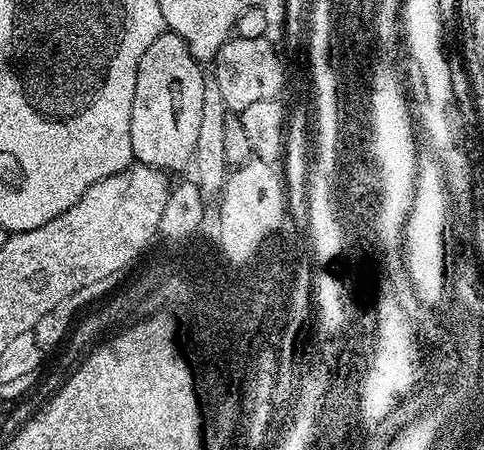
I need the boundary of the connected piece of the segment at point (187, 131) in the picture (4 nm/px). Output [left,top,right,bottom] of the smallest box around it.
[130,32,208,172]

